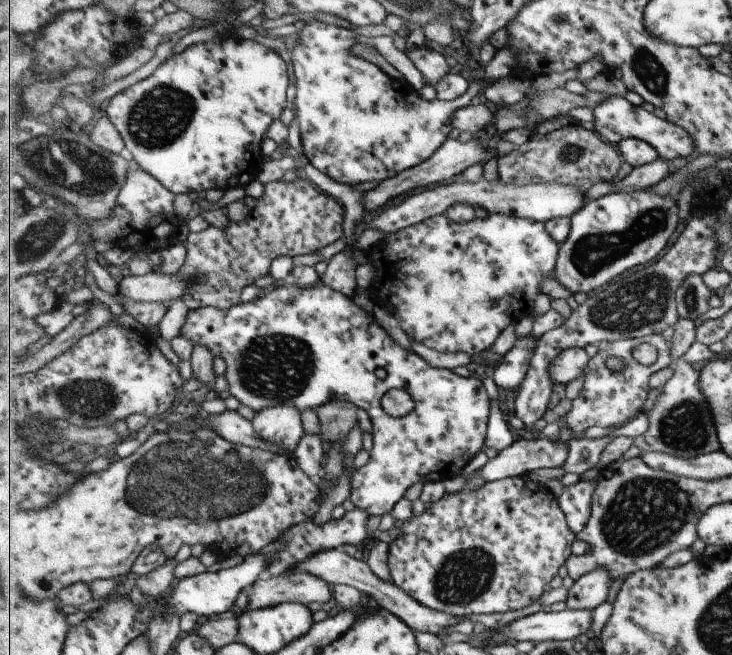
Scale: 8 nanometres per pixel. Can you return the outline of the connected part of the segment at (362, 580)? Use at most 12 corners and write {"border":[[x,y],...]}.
{"border":[[323,550],[293,571],[365,592],[415,633],[437,635],[461,616],[421,604],[341,550]]}

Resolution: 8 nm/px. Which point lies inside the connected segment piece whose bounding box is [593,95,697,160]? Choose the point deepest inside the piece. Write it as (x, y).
(617, 119)

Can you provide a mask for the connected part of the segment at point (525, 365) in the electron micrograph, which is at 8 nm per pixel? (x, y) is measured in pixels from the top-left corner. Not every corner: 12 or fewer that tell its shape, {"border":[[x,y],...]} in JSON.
{"border":[[516,338],[492,378],[498,388],[517,390],[527,376],[540,338]]}

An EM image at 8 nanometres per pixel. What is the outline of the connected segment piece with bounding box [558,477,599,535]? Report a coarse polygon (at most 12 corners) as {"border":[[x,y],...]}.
{"border":[[599,477],[565,487],[558,497],[576,535],[591,518]]}

